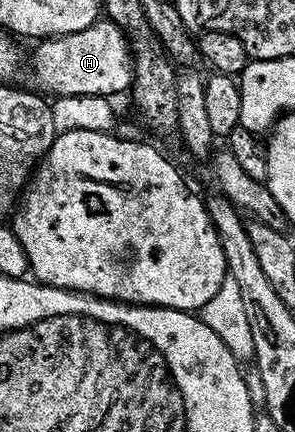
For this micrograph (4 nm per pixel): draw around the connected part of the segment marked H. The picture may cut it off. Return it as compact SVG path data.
M100 19L87 31L46 40L38 47L28 72L30 86L36 92L53 91L59 97L115 99L117 95L125 95L134 85L133 56L127 36L108 19Z

